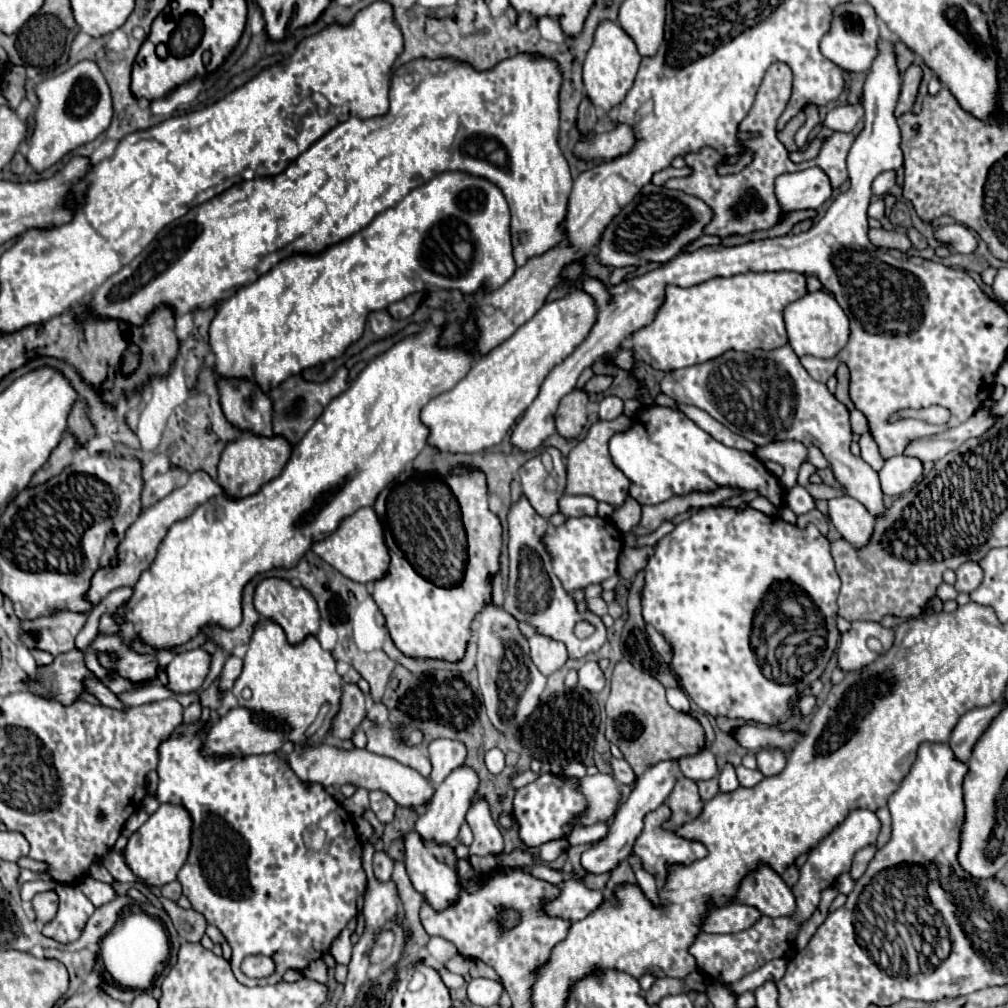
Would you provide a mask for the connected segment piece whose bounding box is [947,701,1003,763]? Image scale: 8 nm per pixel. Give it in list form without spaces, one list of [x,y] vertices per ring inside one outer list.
[[[997,701],[989,707],[979,707],[979,709],[967,711],[959,719],[959,723],[951,731],[951,737],[949,737],[947,743],[949,743],[949,747],[953,747],[953,755],[957,755],[957,759],[961,759],[961,763],[969,761],[975,741],[987,729],[991,719],[1001,711],[1001,707],[1003,707],[1003,703]]]

